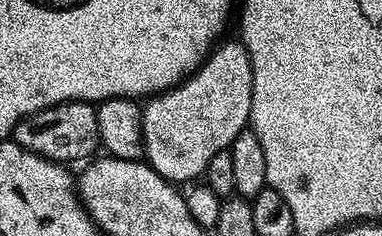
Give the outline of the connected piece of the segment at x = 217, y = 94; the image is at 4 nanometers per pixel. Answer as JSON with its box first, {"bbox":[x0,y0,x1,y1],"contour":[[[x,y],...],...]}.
{"bbox":[141,43,253,182],"contour":[[[218,43],[192,76],[144,101],[141,109],[143,156],[149,167],[165,180],[193,182],[204,177],[207,162],[211,162],[215,154],[228,150],[235,138],[246,131],[253,89],[251,58],[244,44],[225,43]]]}

